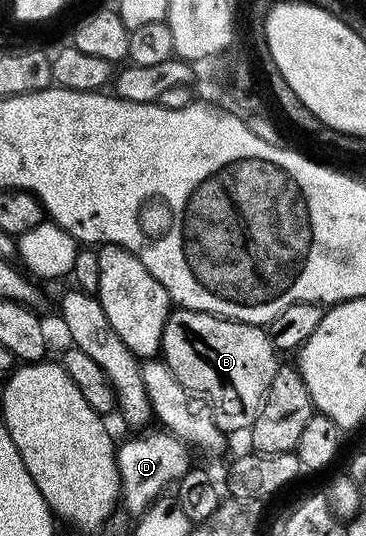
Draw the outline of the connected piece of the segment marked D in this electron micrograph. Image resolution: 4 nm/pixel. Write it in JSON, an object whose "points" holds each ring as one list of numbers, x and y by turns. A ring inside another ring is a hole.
{"points":[[165,430,158,432,143,431,134,434,131,440,126,440,117,445,118,469,120,470,120,482,122,483,121,507,131,518,137,518,163,495,166,487,173,485,182,479,183,474,189,472,192,467,190,461,191,449,183,440,177,440]]}

